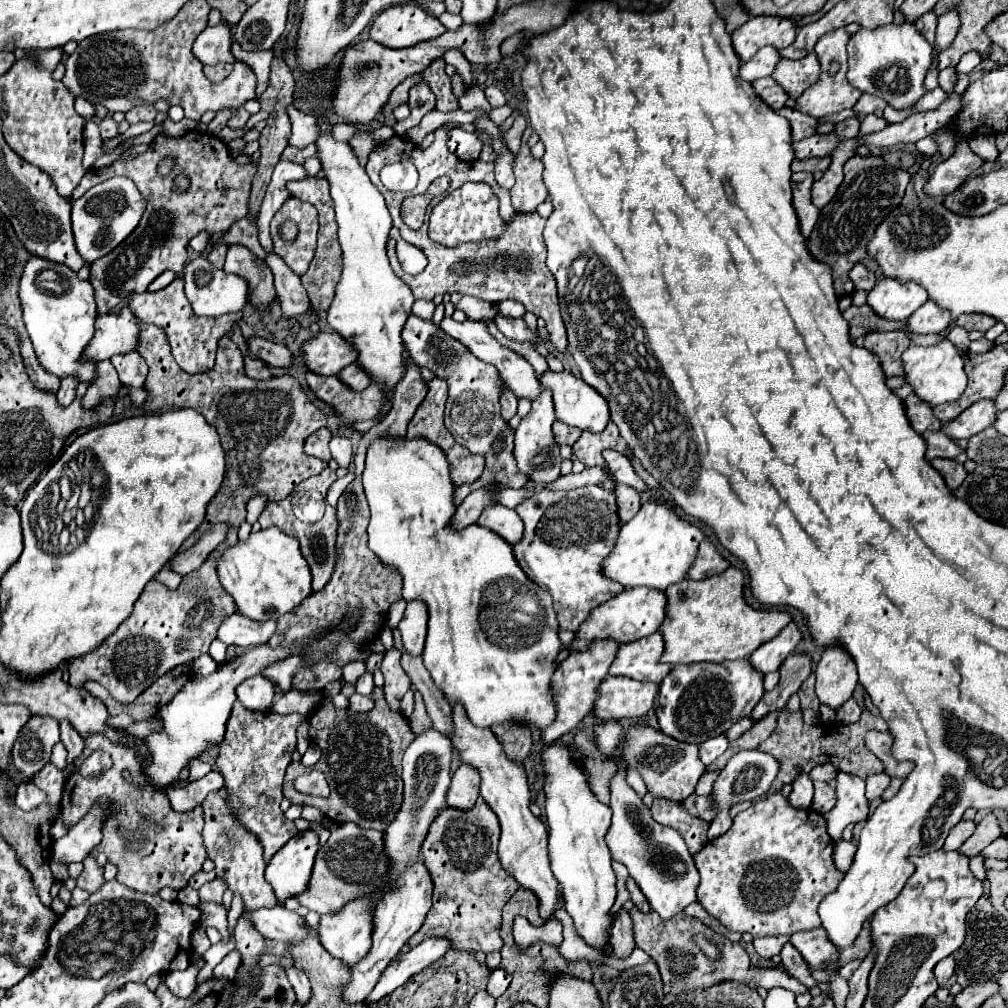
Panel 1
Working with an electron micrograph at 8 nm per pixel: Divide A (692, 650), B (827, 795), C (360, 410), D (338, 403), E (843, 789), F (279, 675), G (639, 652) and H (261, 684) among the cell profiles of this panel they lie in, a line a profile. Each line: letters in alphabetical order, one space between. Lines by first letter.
A
B
C D
E
F
G
H

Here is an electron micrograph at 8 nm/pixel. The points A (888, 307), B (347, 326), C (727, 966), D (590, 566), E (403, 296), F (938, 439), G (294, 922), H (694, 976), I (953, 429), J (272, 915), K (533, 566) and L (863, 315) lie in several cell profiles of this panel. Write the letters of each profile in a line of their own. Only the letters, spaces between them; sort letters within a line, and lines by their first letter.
A
B E
C H
D K
F
G J
I
L

